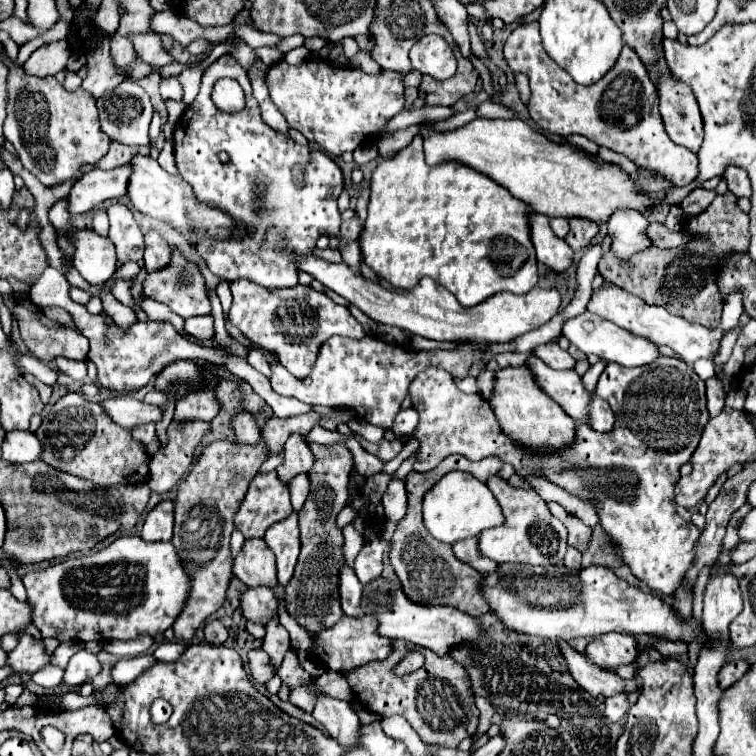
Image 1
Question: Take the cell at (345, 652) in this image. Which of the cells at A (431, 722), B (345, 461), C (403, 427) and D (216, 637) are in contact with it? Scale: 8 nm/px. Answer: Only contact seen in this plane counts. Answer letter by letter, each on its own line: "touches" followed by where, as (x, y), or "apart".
A: touches (368, 662)
B: touches (330, 627)
C: apart
D: apart

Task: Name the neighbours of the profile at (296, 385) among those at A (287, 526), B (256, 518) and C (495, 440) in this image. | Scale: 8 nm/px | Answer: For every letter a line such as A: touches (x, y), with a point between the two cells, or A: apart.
A: apart
B: apart
C: touches (426, 368)

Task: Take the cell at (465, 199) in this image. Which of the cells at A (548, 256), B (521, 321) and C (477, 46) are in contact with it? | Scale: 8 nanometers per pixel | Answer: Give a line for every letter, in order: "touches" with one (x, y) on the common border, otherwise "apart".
A: touches (530, 237)
B: touches (456, 297)
C: apart

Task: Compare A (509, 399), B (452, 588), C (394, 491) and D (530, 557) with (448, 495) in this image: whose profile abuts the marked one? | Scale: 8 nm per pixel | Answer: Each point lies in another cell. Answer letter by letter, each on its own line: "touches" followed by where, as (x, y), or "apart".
A: apart
B: touches (431, 489)
C: apart
D: touches (500, 507)

